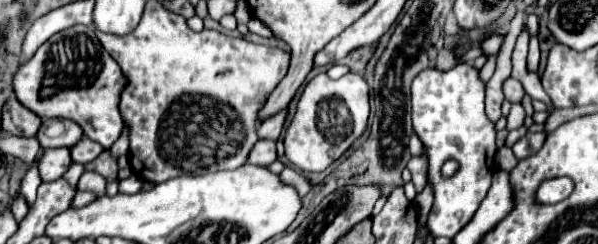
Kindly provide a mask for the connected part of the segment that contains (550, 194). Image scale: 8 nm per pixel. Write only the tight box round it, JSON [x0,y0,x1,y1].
[537,177,573,203]

